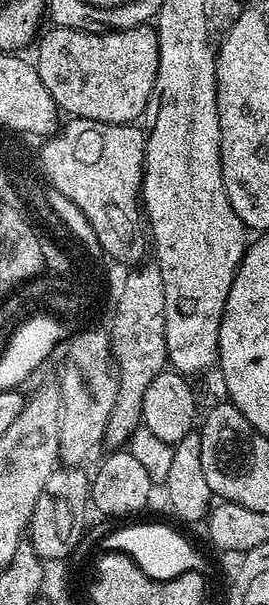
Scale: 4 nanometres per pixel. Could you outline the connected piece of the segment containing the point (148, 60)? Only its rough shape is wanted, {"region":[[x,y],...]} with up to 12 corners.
{"region":[[56,26],[47,94],[78,120],[134,123],[159,70],[156,27]]}

